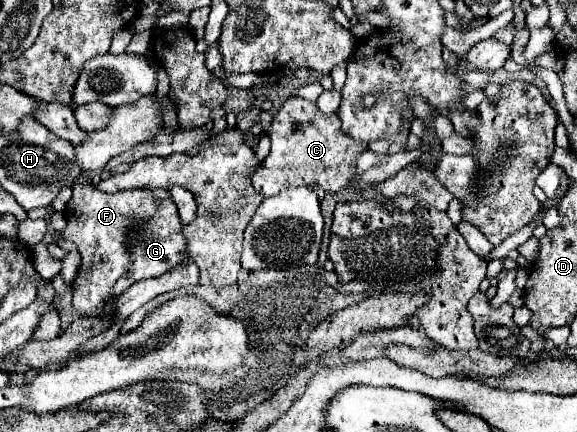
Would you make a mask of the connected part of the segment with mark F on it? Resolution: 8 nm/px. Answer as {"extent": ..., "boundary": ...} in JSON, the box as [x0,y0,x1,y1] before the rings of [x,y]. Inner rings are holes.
{"extent":[60,184,157,316],"boundary":[[[93,184],[73,186],[73,196],[65,208],[67,226],[60,235],[61,238],[77,244],[77,250],[83,258],[79,266],[79,274],[71,284],[73,308],[79,316],[91,316],[97,310],[97,306],[109,300],[111,286],[129,268],[125,232],[135,220],[151,216],[155,212],[155,206],[157,206],[157,200],[151,196],[149,190],[123,190],[115,194],[105,194],[97,190]]]}

